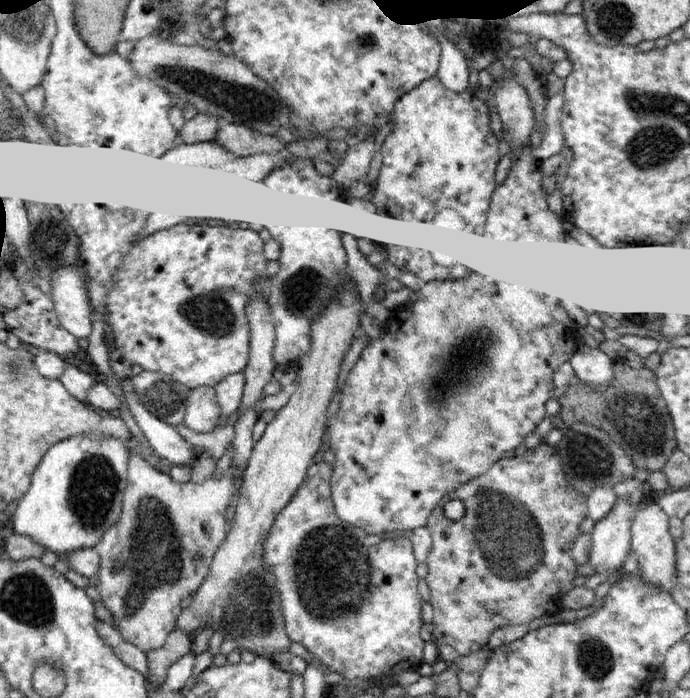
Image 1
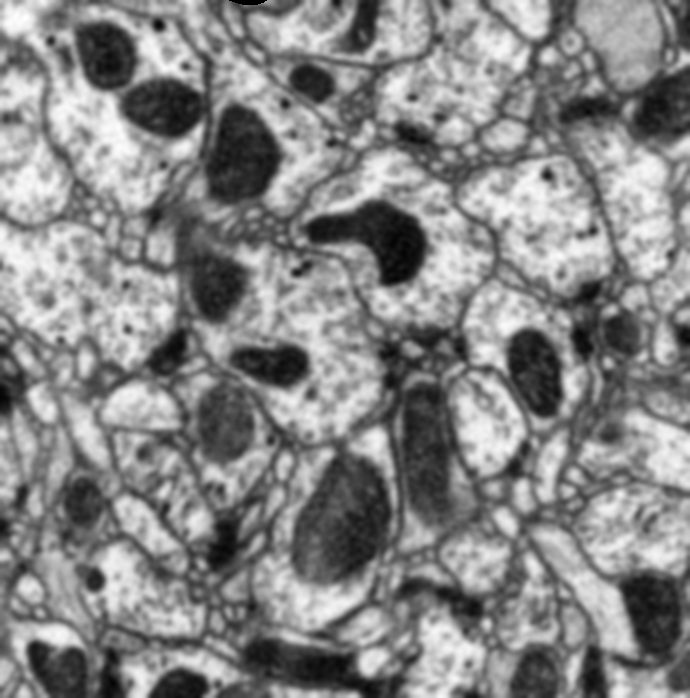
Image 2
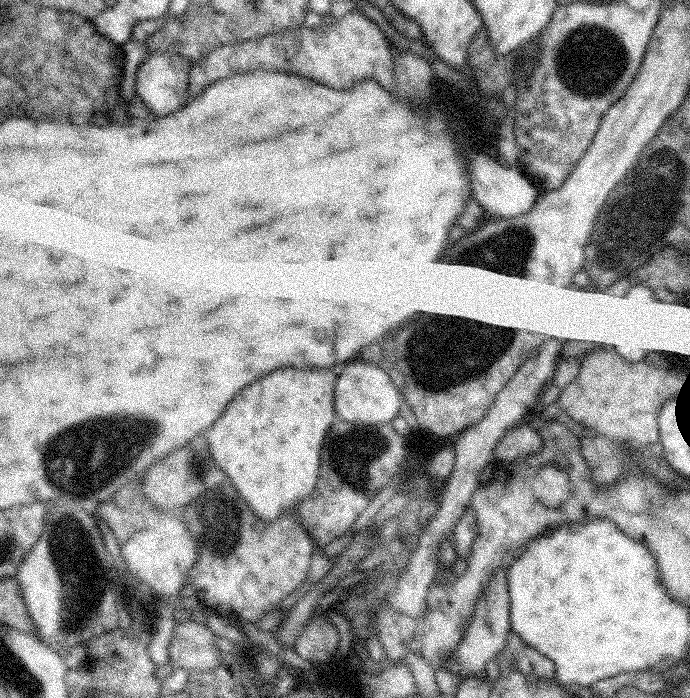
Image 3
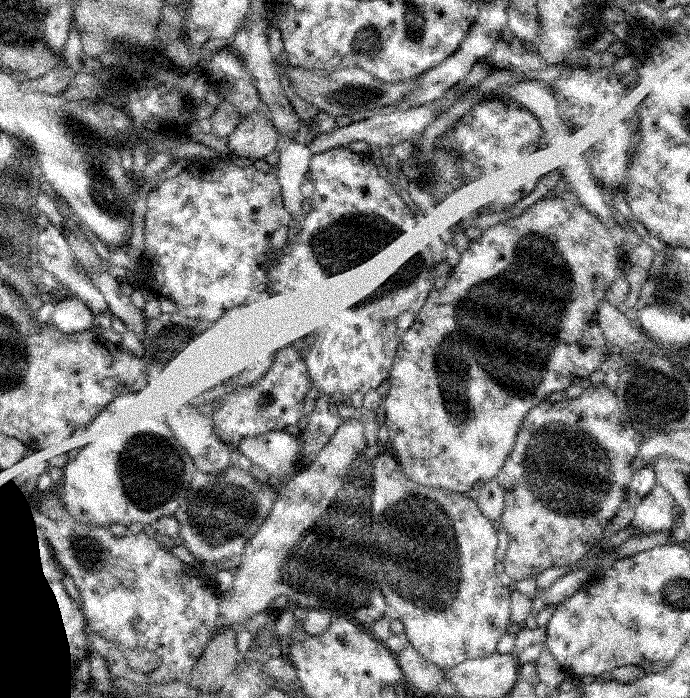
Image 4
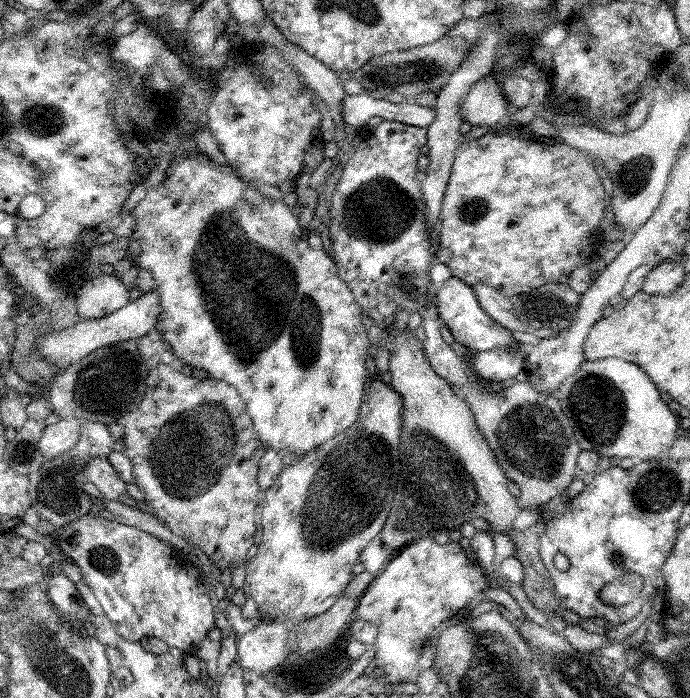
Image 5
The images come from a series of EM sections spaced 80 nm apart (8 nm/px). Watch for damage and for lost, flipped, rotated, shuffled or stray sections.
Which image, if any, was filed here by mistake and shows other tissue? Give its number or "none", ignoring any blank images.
3

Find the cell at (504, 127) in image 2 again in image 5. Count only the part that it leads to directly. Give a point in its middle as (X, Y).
(483, 105)

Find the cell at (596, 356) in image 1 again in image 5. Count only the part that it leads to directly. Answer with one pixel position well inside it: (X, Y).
(95, 298)

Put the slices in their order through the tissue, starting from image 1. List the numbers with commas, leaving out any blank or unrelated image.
1, 5, 4, 2

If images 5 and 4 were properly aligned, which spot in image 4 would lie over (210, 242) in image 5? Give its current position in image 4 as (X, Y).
(554, 267)

